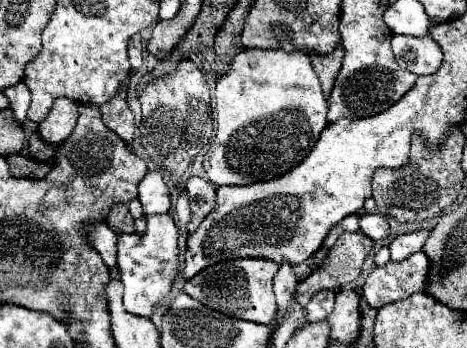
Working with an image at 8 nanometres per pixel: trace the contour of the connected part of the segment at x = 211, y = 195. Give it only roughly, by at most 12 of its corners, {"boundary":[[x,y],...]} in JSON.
{"boundary":[[190,178],[188,232],[212,212],[216,190],[204,178]]}

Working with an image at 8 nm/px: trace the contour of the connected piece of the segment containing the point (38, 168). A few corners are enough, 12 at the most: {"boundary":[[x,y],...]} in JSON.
{"boundary":[[20,154],[6,156],[14,178],[44,178],[50,164]]}

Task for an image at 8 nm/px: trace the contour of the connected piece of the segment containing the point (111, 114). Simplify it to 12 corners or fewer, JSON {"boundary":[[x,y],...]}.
{"boundary":[[130,78],[100,106],[104,124],[132,148],[134,116],[126,104]]}

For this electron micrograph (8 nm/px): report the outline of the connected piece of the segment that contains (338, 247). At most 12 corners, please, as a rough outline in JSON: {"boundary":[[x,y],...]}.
{"boundary":[[344,232],[322,266],[296,286],[306,306],[318,290],[356,280],[372,240]]}

